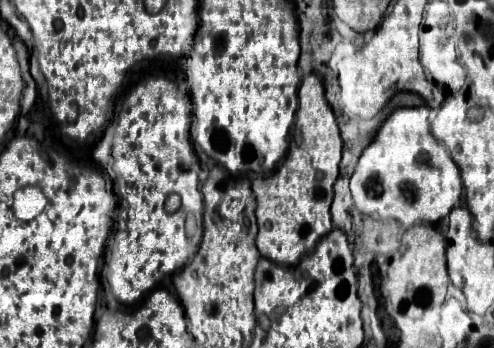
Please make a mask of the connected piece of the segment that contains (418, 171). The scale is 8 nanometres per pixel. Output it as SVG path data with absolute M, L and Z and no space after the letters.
M424 104L420 108L394 108L390 112L372 142L360 154L350 178L354 208L358 212L376 212L382 218L398 220L402 226L412 226L418 222L434 224L460 204L460 172L452 156L448 156L448 150L430 132L438 110Z

